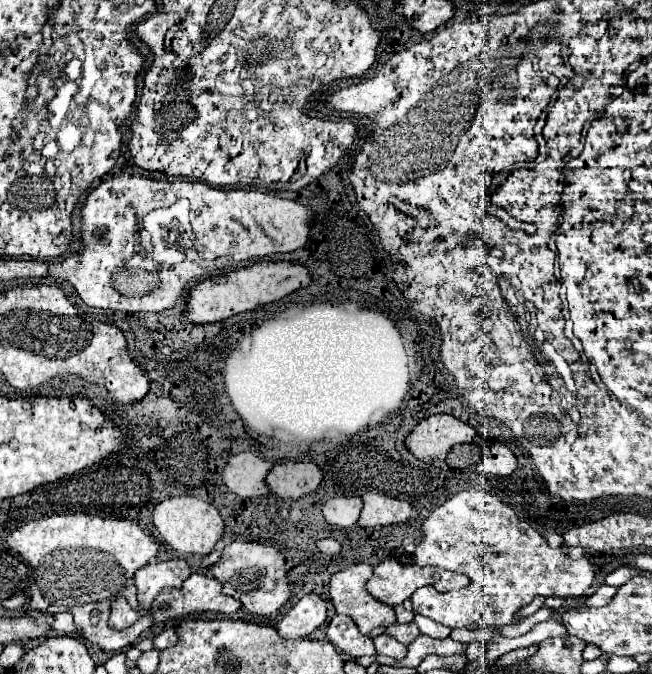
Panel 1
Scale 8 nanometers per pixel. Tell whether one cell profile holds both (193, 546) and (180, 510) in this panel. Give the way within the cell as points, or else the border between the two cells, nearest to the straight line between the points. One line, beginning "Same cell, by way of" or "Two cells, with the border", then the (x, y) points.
Same cell, by way of (187, 529)

